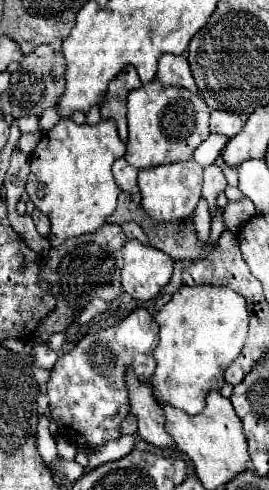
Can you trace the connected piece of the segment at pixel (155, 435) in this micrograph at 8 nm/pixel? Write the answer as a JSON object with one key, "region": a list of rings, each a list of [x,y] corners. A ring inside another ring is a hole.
{"region":[[[127,373],[127,389],[131,395],[131,413],[139,419],[139,435],[155,449],[177,449],[165,431],[165,415],[151,395],[147,383],[139,383],[135,373]]]}

